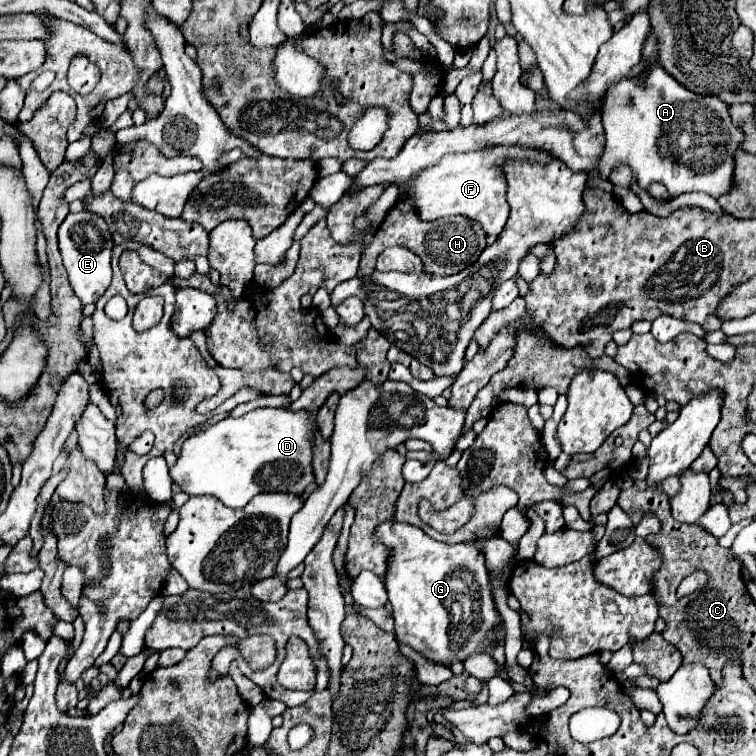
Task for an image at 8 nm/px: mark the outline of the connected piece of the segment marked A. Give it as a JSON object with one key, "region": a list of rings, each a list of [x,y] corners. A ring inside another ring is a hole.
{"region":[[[655,64],[653,70],[649,70],[645,84],[647,86],[637,86],[637,82],[627,76],[611,86],[605,96],[605,148],[597,166],[601,170],[601,178],[607,180],[611,168],[617,162],[625,162],[637,174],[637,182],[643,190],[647,190],[651,182],[661,182],[673,198],[683,192],[705,192],[719,198],[729,192],[733,182],[729,174],[733,170],[733,154],[735,148],[739,148],[743,134],[737,126],[733,126],[727,104],[715,96],[699,96],[685,90],[675,78]],[[697,132],[707,132],[711,136],[711,144],[693,146],[685,152],[677,150],[675,142],[679,138],[693,140]]]}

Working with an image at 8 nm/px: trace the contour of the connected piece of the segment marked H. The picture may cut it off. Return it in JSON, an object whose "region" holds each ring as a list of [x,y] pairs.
{"region":[[[397,202],[389,210],[389,214],[381,222],[381,226],[377,228],[367,250],[363,250],[357,276],[373,274],[377,256],[385,248],[391,248],[391,246],[403,246],[403,248],[415,252],[421,258],[425,272],[439,274],[439,276],[451,276],[451,274],[457,274],[457,272],[465,270],[467,266],[471,266],[479,258],[479,254],[487,248],[487,242],[485,242],[485,232],[481,230],[481,226],[477,226],[477,222],[473,222],[469,218],[453,216],[453,218],[441,218],[437,222],[417,222],[417,214],[413,214],[413,210],[409,210],[409,206],[405,206],[405,202]]]}

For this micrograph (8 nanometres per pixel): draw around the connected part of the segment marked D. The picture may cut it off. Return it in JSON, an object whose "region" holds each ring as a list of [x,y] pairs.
{"region":[[[261,408],[239,418],[227,416],[213,426],[197,430],[183,442],[169,476],[181,492],[189,496],[209,494],[229,508],[243,508],[261,492],[303,494],[307,484],[313,482],[313,428],[315,422],[303,410]]]}

